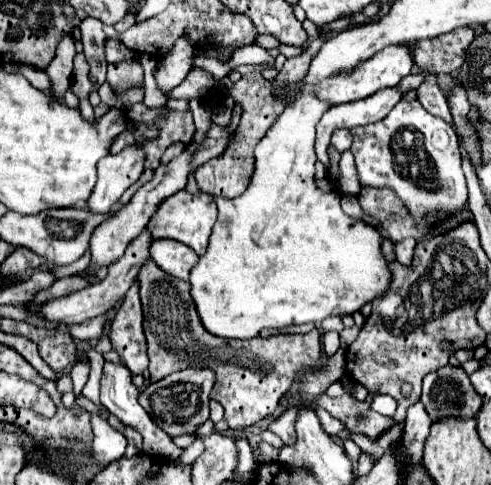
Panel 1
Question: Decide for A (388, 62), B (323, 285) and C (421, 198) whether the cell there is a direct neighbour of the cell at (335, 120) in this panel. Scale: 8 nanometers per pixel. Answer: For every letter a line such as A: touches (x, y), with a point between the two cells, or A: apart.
A: touches (364, 97)
B: touches (315, 132)
C: touches (379, 119)

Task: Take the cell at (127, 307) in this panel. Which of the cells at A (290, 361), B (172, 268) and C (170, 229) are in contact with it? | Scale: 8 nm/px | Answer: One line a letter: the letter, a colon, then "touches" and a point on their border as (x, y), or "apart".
A: touches (142, 322)
B: apart
C: apart

